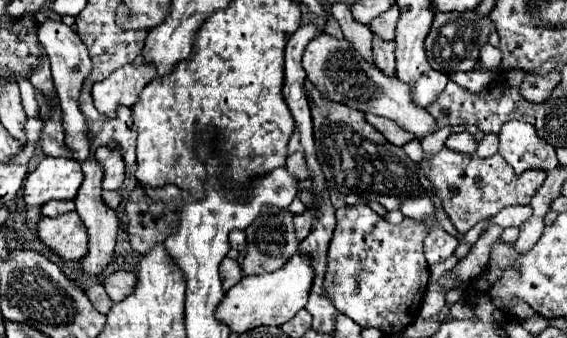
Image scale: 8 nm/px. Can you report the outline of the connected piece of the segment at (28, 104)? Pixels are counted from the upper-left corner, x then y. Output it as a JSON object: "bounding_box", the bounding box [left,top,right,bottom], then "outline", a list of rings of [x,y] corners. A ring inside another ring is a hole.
{"bounding_box":[17,77,39,117],"outline":[[[17,77],[17,85],[21,89],[21,103],[23,103],[23,109],[29,117],[37,117],[39,115],[39,107],[37,107],[37,101],[35,101],[35,89],[31,85],[31,81],[27,77]]]}

